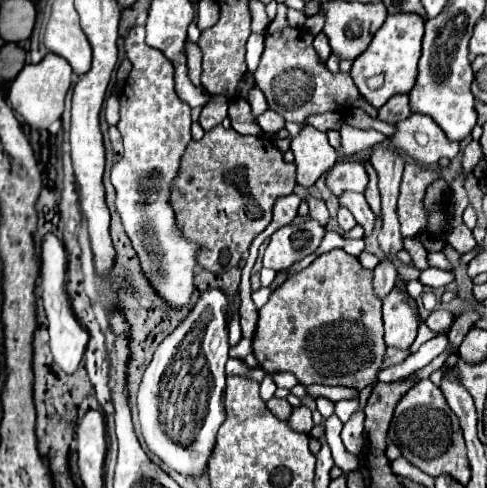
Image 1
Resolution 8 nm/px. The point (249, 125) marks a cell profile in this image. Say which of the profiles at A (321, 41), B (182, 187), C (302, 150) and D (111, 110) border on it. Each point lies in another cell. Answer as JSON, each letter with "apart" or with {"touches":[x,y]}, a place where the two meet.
{"A":"apart","B":{"touches":[244,134]},"C":"apart","D":"apart"}

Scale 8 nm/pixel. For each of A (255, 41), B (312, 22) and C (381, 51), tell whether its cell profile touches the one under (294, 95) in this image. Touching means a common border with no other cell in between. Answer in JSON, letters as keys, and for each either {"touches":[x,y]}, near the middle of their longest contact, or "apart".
{"A":{"touches":[261,53]},"B":{"touches":[309,31]},"C":{"touches":[354,83]}}

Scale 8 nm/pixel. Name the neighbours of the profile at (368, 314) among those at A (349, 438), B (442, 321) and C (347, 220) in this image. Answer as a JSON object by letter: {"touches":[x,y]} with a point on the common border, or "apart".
{"A":{"touches":[366,385]},"B":"apart","C":"apart"}

